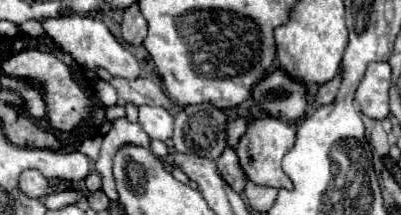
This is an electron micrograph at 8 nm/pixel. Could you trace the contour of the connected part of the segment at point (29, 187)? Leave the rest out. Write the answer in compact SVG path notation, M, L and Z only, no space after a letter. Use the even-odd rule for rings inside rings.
M25 170L21 176L19 176L19 190L31 198L41 198L47 194L47 180L41 172L37 170Z

